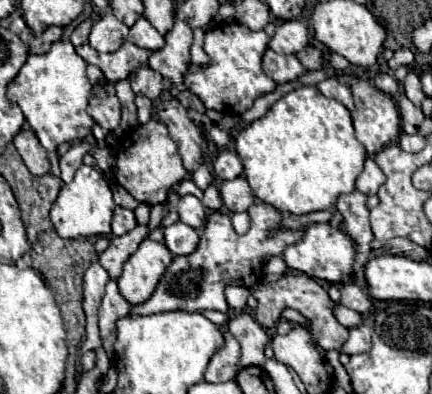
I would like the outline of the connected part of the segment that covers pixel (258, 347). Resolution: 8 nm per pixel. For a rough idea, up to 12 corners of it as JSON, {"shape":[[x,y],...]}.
{"shape":[[252,314],[226,322],[240,342],[240,368],[262,366],[268,334]]}

